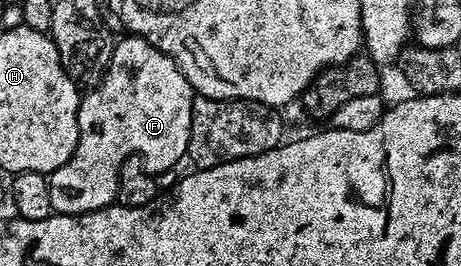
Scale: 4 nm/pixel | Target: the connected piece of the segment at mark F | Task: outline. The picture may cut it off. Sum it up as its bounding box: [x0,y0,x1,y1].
[49,34,196,215]

